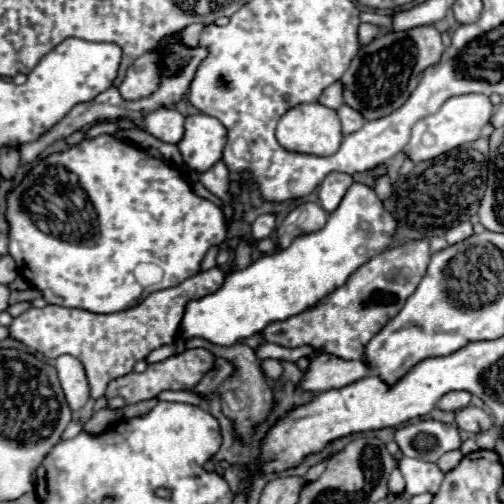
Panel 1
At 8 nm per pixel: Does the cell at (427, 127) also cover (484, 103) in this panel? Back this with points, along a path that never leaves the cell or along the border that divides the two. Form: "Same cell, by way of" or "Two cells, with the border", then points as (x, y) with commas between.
Same cell, by way of (438, 130)

